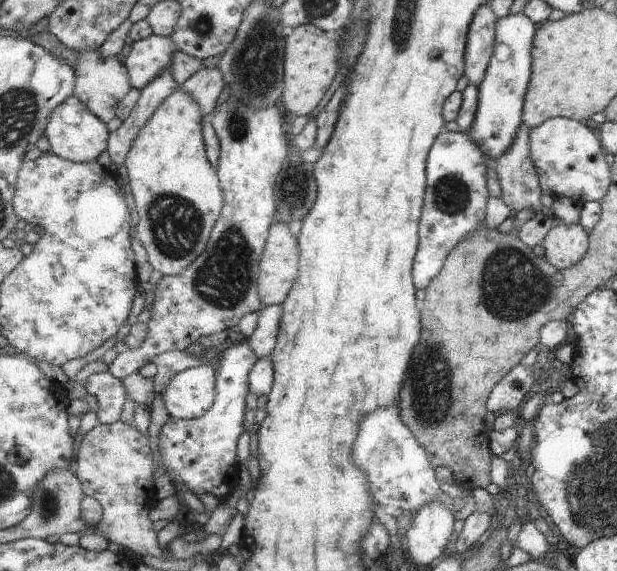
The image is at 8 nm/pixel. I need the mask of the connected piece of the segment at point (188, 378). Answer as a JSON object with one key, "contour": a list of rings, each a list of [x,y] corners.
{"contour":[[[193,367],[177,374],[163,394],[170,415],[181,420],[205,416],[218,401],[217,368]]]}

